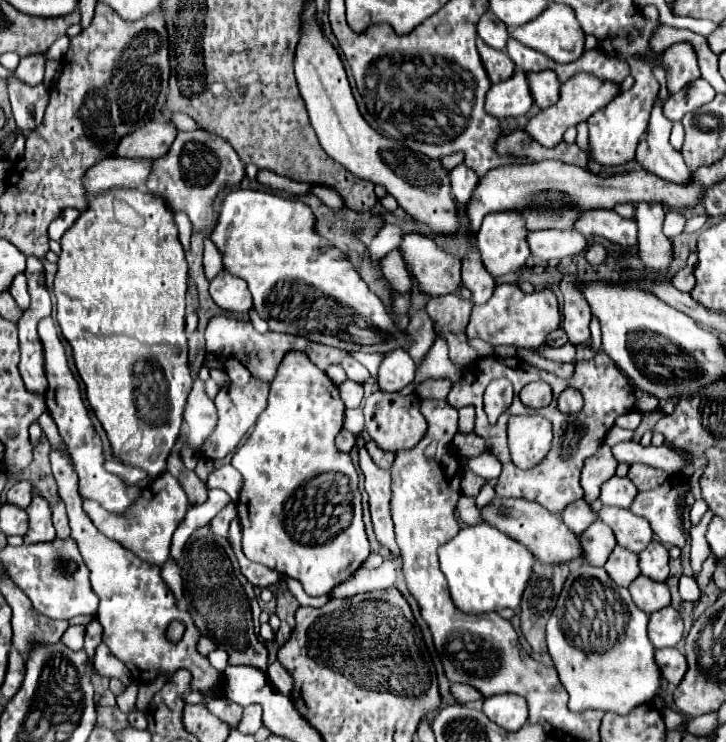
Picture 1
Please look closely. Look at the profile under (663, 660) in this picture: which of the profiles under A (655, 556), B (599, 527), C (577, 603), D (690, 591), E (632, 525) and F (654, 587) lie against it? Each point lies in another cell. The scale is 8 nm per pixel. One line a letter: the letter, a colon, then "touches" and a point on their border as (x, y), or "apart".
A: apart
B: apart
C: touches (657, 664)
D: apart
E: apart
F: apart

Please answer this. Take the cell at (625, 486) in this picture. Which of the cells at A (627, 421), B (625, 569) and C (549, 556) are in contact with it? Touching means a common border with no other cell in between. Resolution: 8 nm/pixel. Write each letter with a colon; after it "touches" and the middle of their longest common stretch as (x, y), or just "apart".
A: apart
B: apart
C: apart

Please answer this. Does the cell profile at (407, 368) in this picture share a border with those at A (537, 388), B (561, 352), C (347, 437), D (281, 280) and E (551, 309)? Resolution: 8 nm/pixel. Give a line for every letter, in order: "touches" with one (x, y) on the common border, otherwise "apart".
A: apart
B: apart
C: apart
D: touches (395, 350)
E: apart

